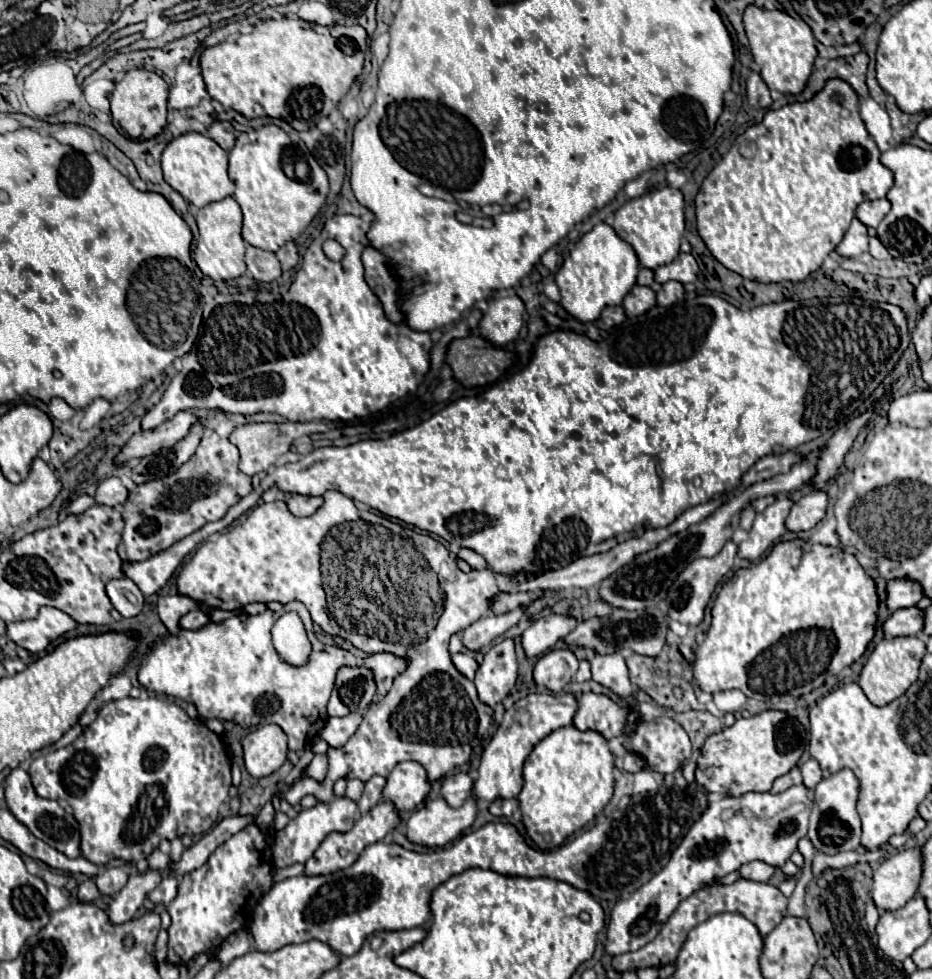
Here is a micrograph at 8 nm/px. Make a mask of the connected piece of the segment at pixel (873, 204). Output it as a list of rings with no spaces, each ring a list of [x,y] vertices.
[[[887,198],[881,200],[871,200],[871,202],[863,202],[857,208],[857,218],[865,224],[865,226],[873,226],[877,228],[879,222],[885,218],[885,214],[889,212],[891,204]]]

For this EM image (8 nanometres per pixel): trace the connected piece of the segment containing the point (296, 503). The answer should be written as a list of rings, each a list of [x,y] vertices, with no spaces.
[[[291,496],[291,500],[287,502],[291,514],[295,516],[311,516],[319,506],[323,504],[323,498],[321,496]]]

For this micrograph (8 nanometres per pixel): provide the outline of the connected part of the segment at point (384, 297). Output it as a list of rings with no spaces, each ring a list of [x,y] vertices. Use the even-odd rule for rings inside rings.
[[[367,246],[361,252],[361,260],[363,260],[363,268],[365,268],[365,282],[369,284],[373,294],[379,298],[379,302],[385,310],[385,316],[391,322],[401,324],[403,314],[399,310],[399,294],[397,294],[399,282],[391,274],[391,270],[387,266],[387,258],[383,254],[379,254],[375,248]]]

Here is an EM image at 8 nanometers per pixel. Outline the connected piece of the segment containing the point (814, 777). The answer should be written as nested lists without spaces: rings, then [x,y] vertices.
[[[809,758],[809,760],[801,766],[801,774],[803,774],[803,784],[805,784],[805,788],[809,788],[809,790],[813,790],[813,788],[821,782],[821,768],[819,768],[819,764],[817,764],[813,758]]]

